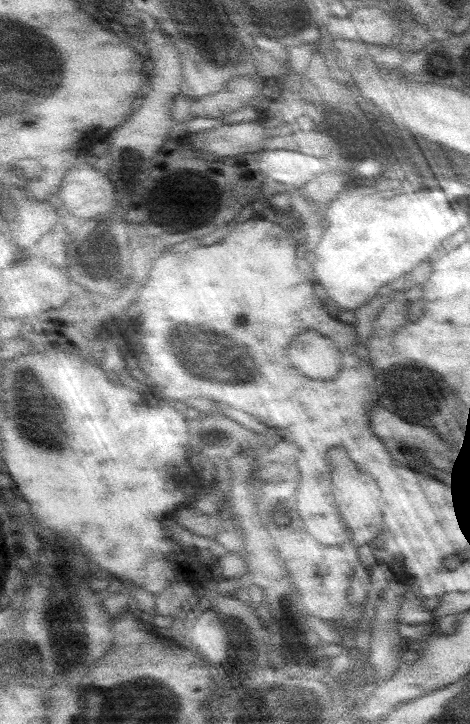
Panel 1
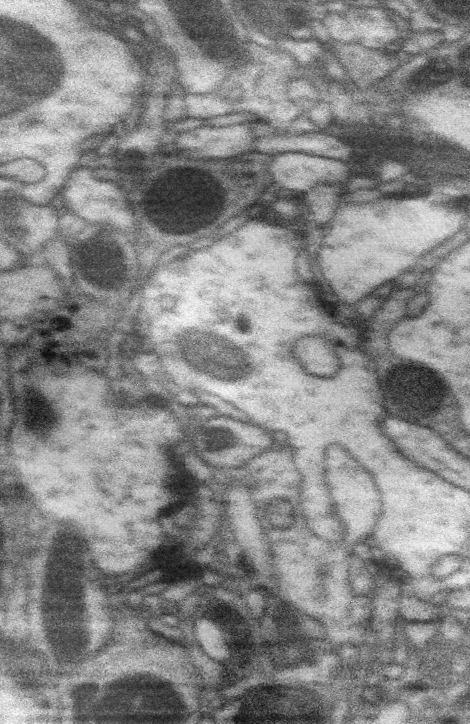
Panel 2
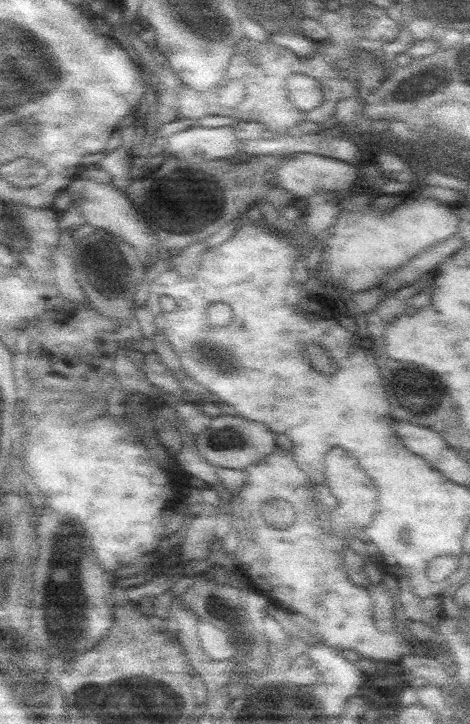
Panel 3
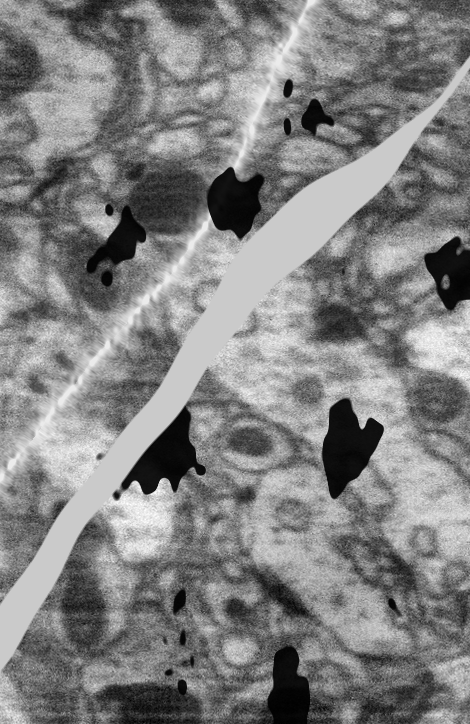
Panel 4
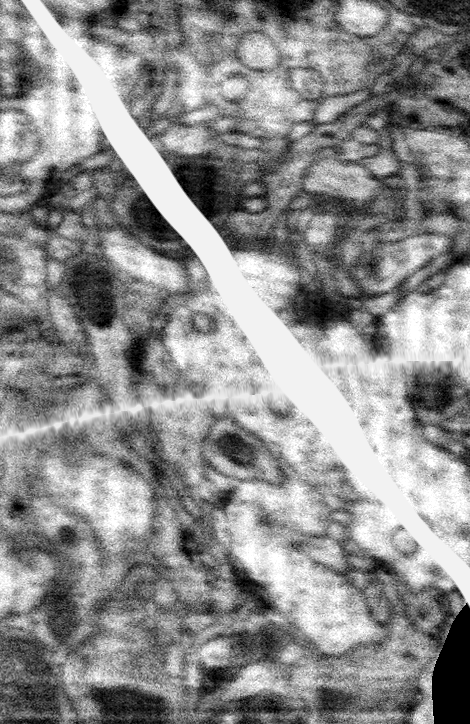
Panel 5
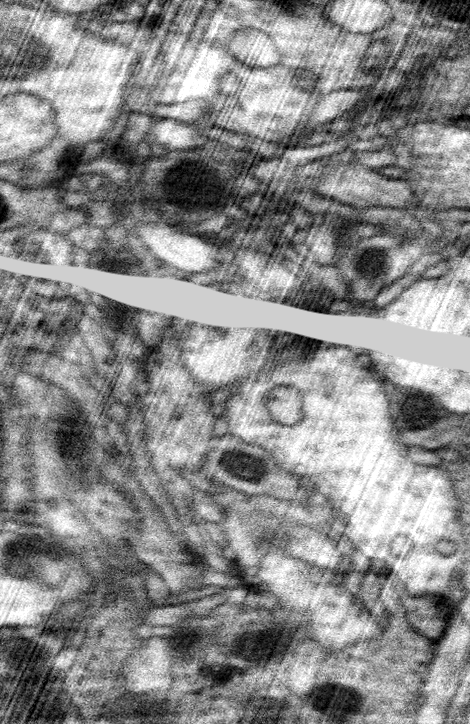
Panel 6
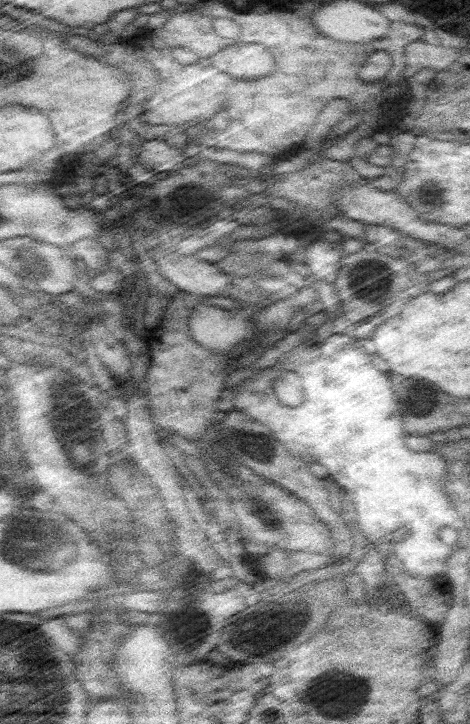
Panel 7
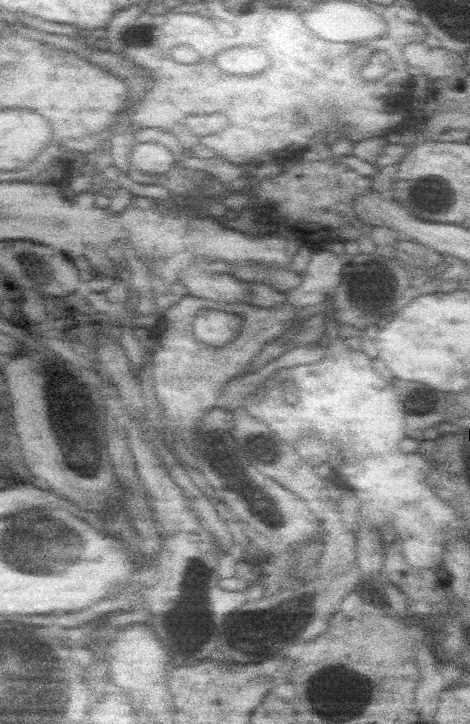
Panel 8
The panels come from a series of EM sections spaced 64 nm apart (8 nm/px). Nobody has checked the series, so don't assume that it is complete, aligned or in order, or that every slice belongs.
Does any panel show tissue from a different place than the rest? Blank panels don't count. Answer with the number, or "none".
none

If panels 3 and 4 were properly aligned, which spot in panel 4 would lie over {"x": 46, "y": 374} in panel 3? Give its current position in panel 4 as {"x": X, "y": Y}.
{"x": 32, "y": 374}

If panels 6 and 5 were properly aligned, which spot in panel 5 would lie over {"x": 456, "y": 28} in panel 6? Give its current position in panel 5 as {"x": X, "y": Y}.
{"x": 453, "y": 37}

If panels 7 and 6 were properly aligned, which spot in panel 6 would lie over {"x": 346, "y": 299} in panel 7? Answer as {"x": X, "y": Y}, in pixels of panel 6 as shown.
{"x": 348, "y": 287}

